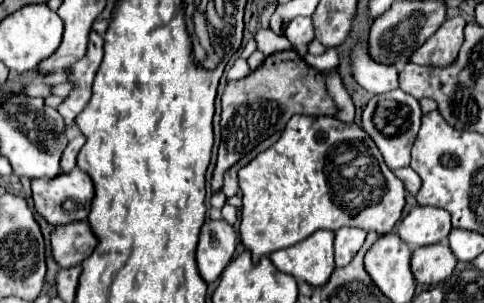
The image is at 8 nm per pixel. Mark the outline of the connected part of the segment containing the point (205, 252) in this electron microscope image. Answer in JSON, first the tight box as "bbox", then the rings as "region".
{"bbox":[196,220,236,282],"region":[[[208,220],[202,226],[196,250],[198,272],[204,282],[214,282],[234,256],[236,232],[224,220]]]}

